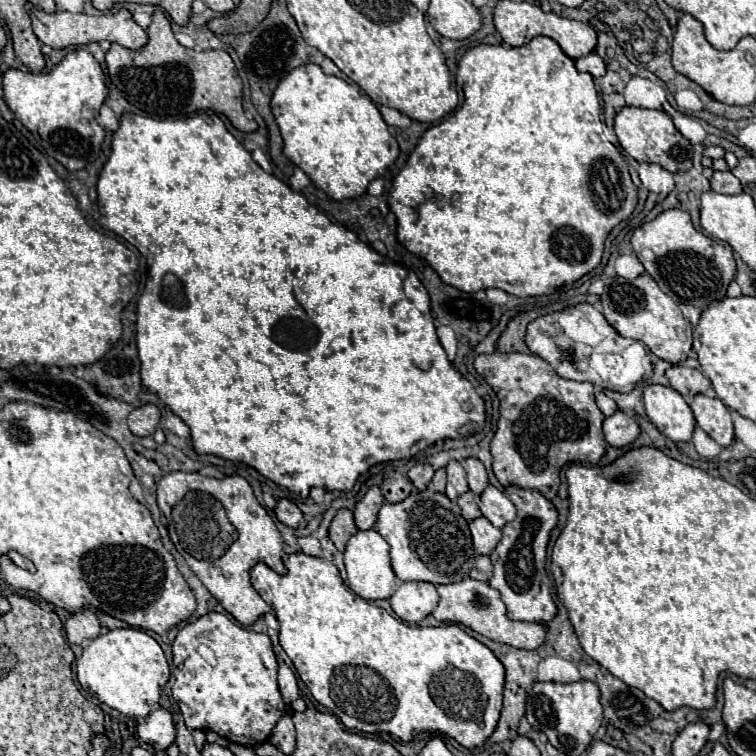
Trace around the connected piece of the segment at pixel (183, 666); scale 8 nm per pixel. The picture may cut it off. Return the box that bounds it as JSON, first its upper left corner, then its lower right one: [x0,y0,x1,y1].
[172,612,286,746]

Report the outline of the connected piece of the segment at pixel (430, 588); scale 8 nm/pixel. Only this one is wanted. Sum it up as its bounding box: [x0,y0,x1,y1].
[390,582,438,624]

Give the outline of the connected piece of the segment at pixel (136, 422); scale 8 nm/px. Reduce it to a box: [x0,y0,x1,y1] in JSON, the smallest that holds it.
[128,404,160,436]

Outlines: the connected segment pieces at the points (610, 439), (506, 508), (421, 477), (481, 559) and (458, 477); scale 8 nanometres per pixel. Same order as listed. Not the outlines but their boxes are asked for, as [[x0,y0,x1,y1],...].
[[604,410,640,448],[480,486,516,528],[408,464,434,490],[470,556,492,582],[445,460,468,501]]

